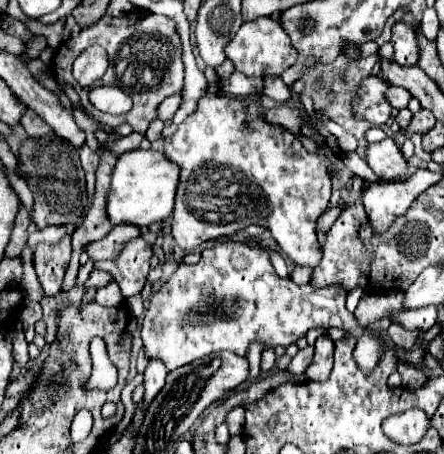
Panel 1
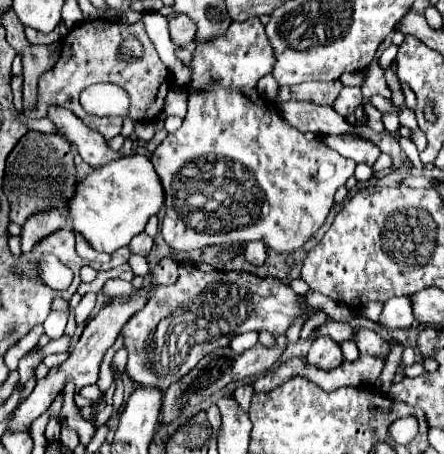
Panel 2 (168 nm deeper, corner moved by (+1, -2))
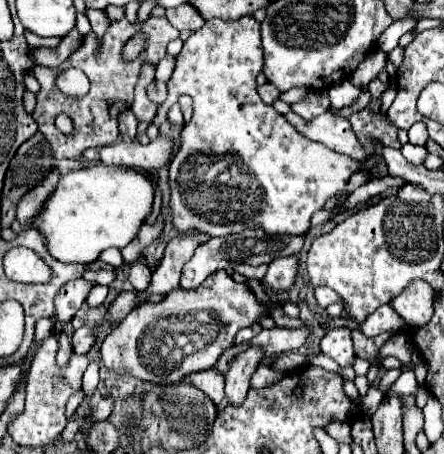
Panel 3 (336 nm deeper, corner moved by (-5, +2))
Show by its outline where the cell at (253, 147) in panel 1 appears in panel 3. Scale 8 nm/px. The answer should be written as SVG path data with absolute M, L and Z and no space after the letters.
M245 15L237 21L223 21L223 19L211 19L205 21L205 25L197 31L193 31L185 43L181 53L177 55L177 63L175 63L175 71L167 83L168 97L166 101L159 107L157 115L151 123L155 123L158 127L167 120L168 109L176 103L181 95L189 95L193 99L193 117L191 121L183 127L181 131L181 145L175 153L175 157L169 163L169 187L171 187L171 215L173 215L173 227L179 233L191 233L191 231L199 231L205 233L209 237L225 237L231 233L241 233L245 229L263 229L265 233L285 233L285 235L301 235L311 227L311 215L319 209L323 209L325 201L329 201L333 195L337 195L339 191L345 189L349 177L359 169L359 163L347 155L339 155L331 149L327 149L325 145L319 145L315 141L305 139L301 133L297 133L281 113L277 113L273 107L265 105L263 99L257 93L257 83L255 77L263 71L263 47L261 47L261 33L259 33L259 23L251 17Z

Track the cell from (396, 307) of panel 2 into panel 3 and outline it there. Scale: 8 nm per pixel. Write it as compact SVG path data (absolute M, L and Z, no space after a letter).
M387 303L387 305L381 305L379 309L375 309L375 313L371 313L359 329L365 337L375 337L385 331L407 331L407 325Z

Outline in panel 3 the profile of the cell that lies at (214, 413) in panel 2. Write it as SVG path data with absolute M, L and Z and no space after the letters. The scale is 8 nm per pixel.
M205 369L205 371L199 371L199 373L191 373L189 381L191 381L191 385L195 385L203 393L207 393L215 401L215 405L219 405L221 399L225 397L223 375L217 369Z

